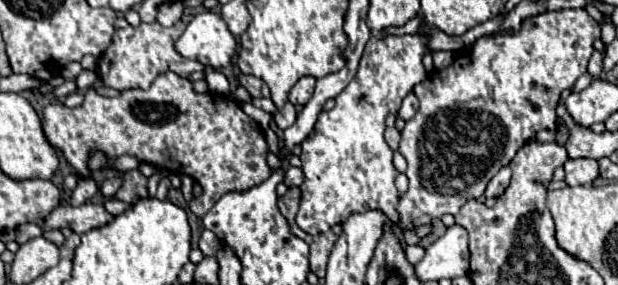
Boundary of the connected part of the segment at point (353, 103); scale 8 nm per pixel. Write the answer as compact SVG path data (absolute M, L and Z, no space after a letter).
M372 35L364 55L360 59L358 73L354 81L336 97L336 105L330 111L322 111L314 125L312 135L302 141L302 169L304 169L304 183L300 185L302 199L300 211L296 215L296 223L310 235L318 235L328 231L330 227L342 223L352 213L364 213L368 209L380 209L392 223L398 223L396 211L396 169L392 165L392 149L384 141L386 129L386 115L398 113L402 99L412 91L418 81L426 79L426 71L422 65L422 57L426 53L426 37L420 35L402 35L402 37L376 37Z

